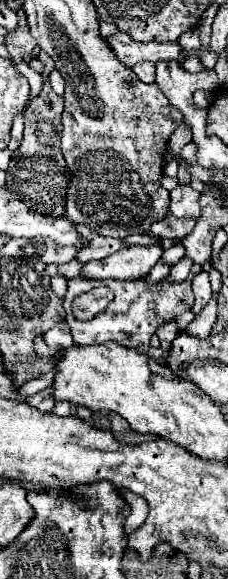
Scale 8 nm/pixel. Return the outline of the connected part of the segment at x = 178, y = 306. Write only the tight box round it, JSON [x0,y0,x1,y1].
[64,264,202,354]

